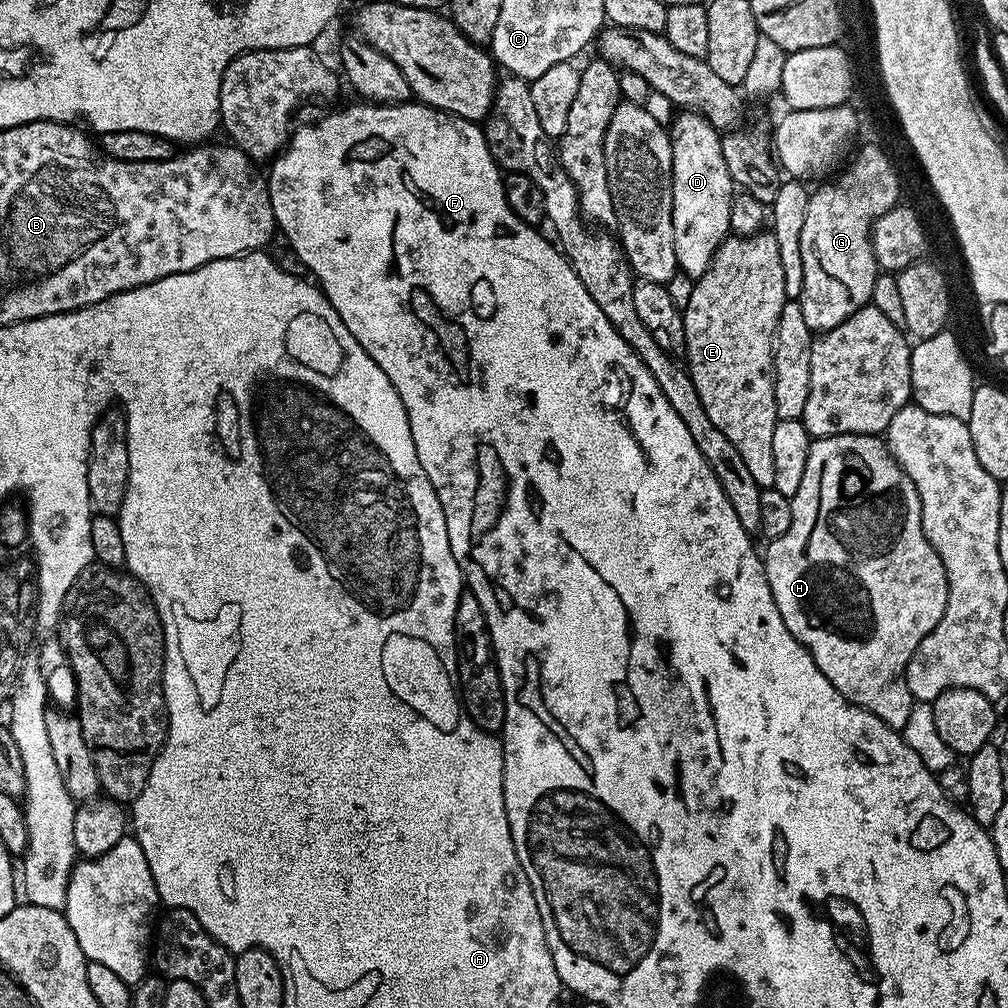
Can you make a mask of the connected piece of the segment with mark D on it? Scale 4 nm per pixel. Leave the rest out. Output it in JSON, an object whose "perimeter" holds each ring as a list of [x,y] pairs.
{"perimeter":[[[684,110],[679,114],[676,125],[670,128],[674,254],[677,269],[683,275],[699,278],[712,265],[720,243],[730,235],[734,185],[722,154],[721,133],[699,112]]]}

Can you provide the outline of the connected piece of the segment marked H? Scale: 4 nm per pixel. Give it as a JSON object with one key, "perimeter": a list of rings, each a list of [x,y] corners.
{"perimeter":[[[842,434],[841,436],[825,436],[813,439],[810,454],[806,458],[806,474],[802,474],[802,483],[798,486],[798,494],[791,498],[792,517],[790,530],[782,534],[782,538],[767,541],[763,549],[762,559],[766,578],[770,582],[770,594],[774,594],[774,606],[778,606],[778,614],[782,614],[782,622],[786,622],[786,630],[804,644],[804,649],[814,658],[818,670],[826,674],[826,678],[852,704],[865,708],[868,712],[886,722],[890,727],[902,730],[912,713],[913,698],[908,683],[902,678],[908,668],[912,656],[918,646],[942,622],[942,614],[946,614],[948,601],[948,579],[942,566],[942,558],[930,546],[926,534],[922,530],[922,502],[914,482],[898,466],[898,462],[888,452],[887,443],[880,436],[863,436],[862,434]]]}

